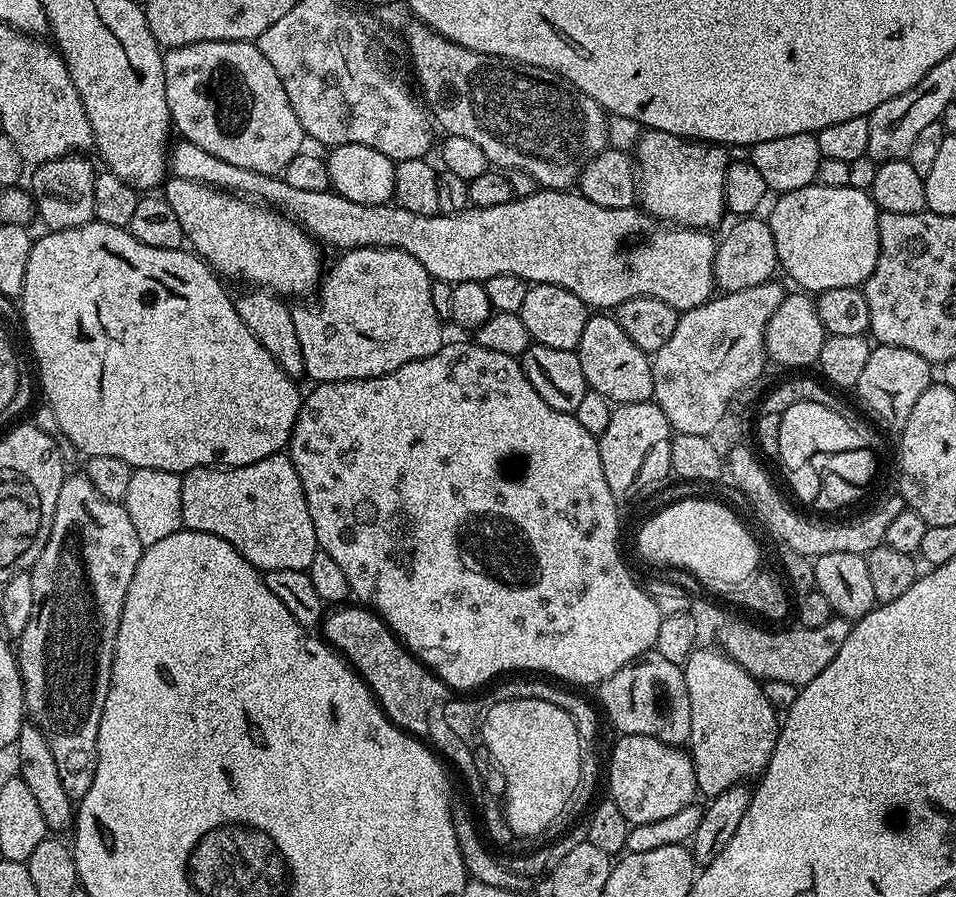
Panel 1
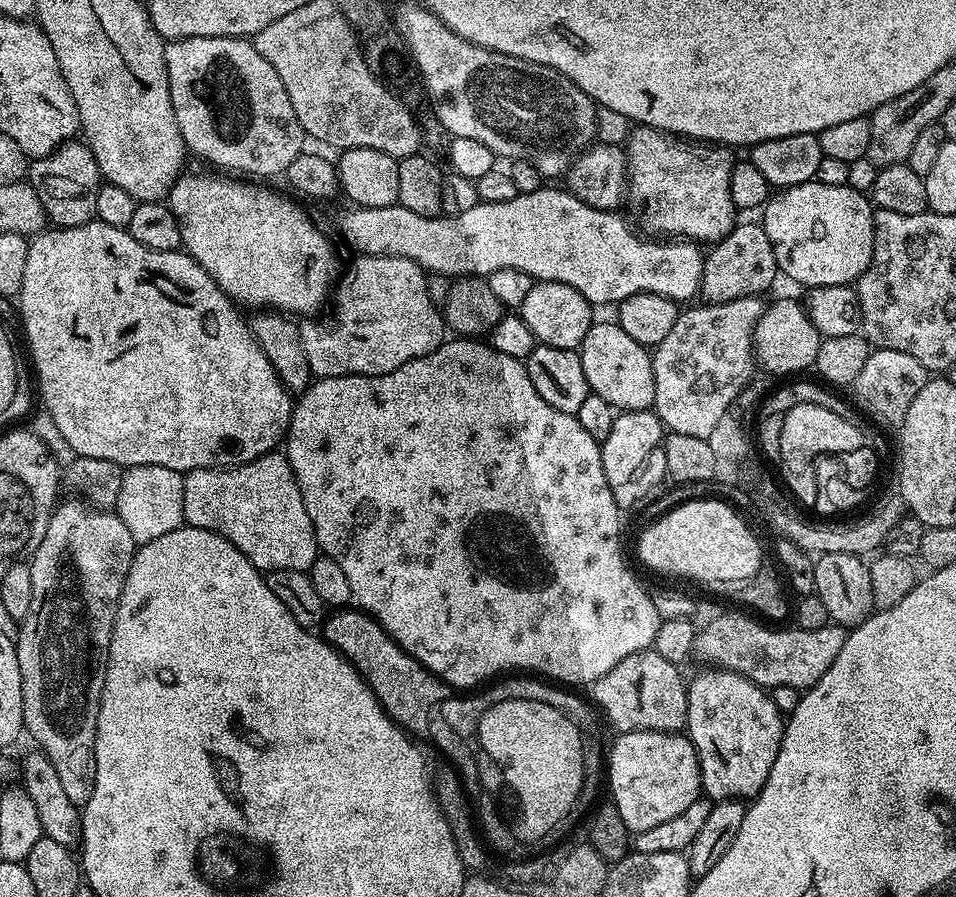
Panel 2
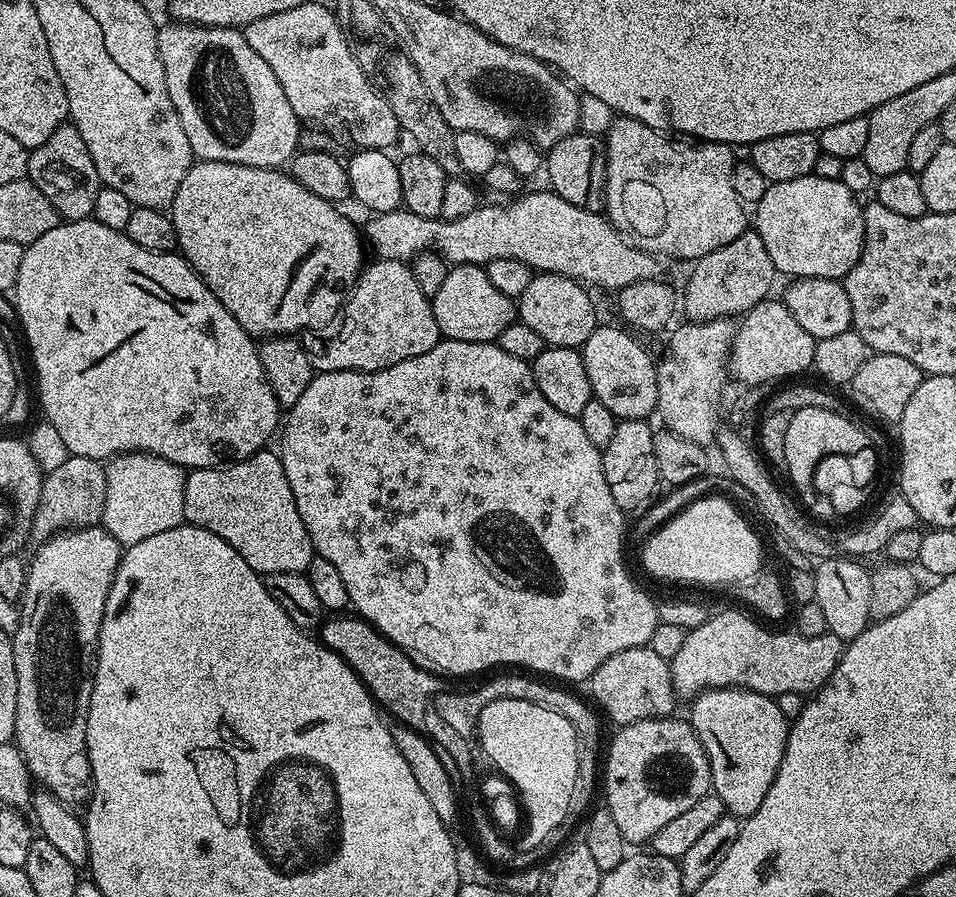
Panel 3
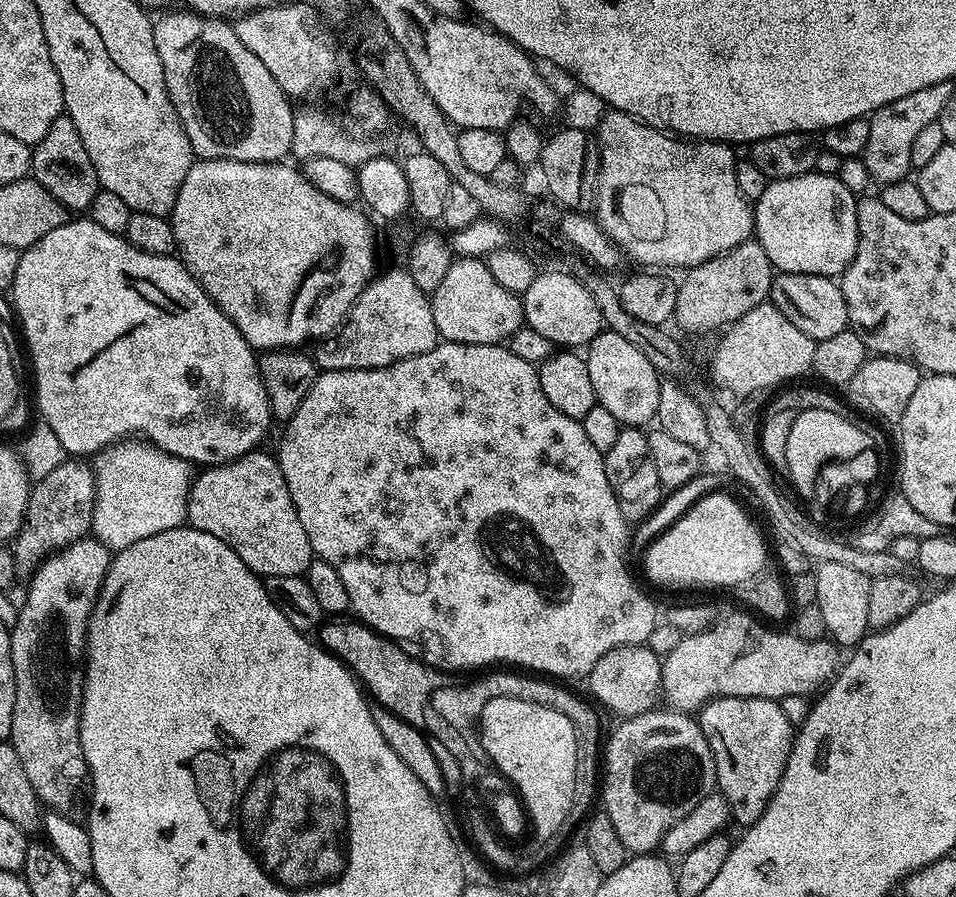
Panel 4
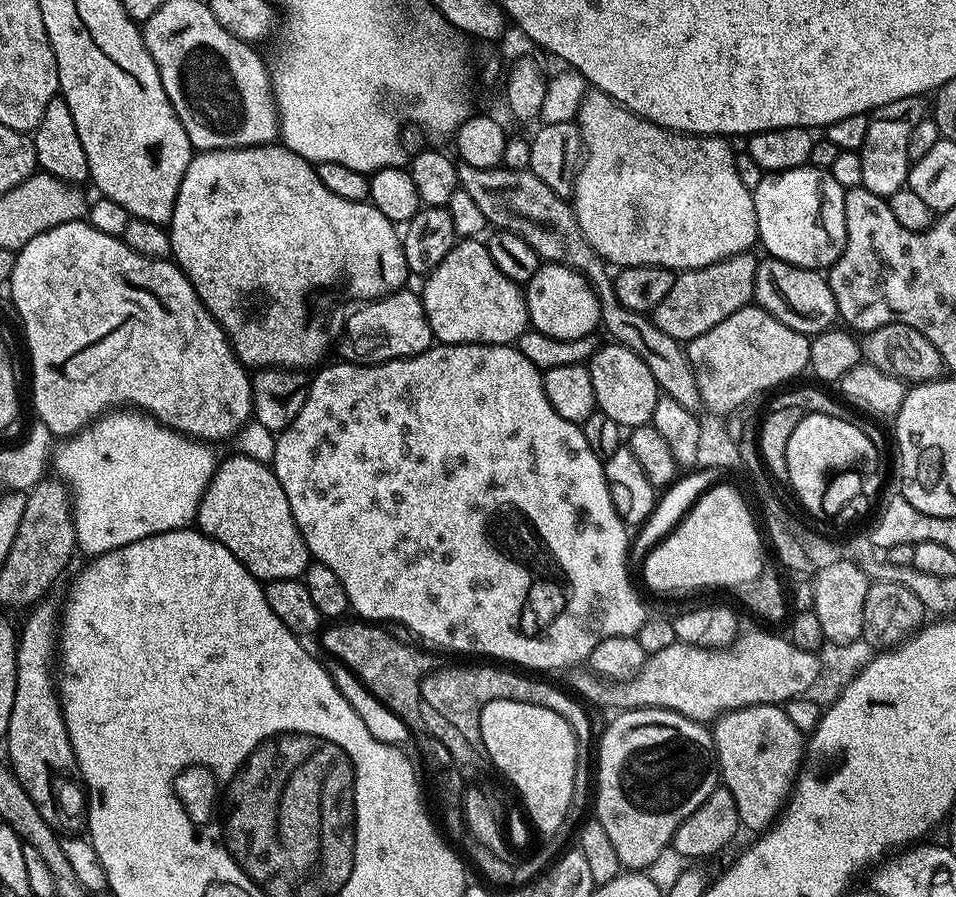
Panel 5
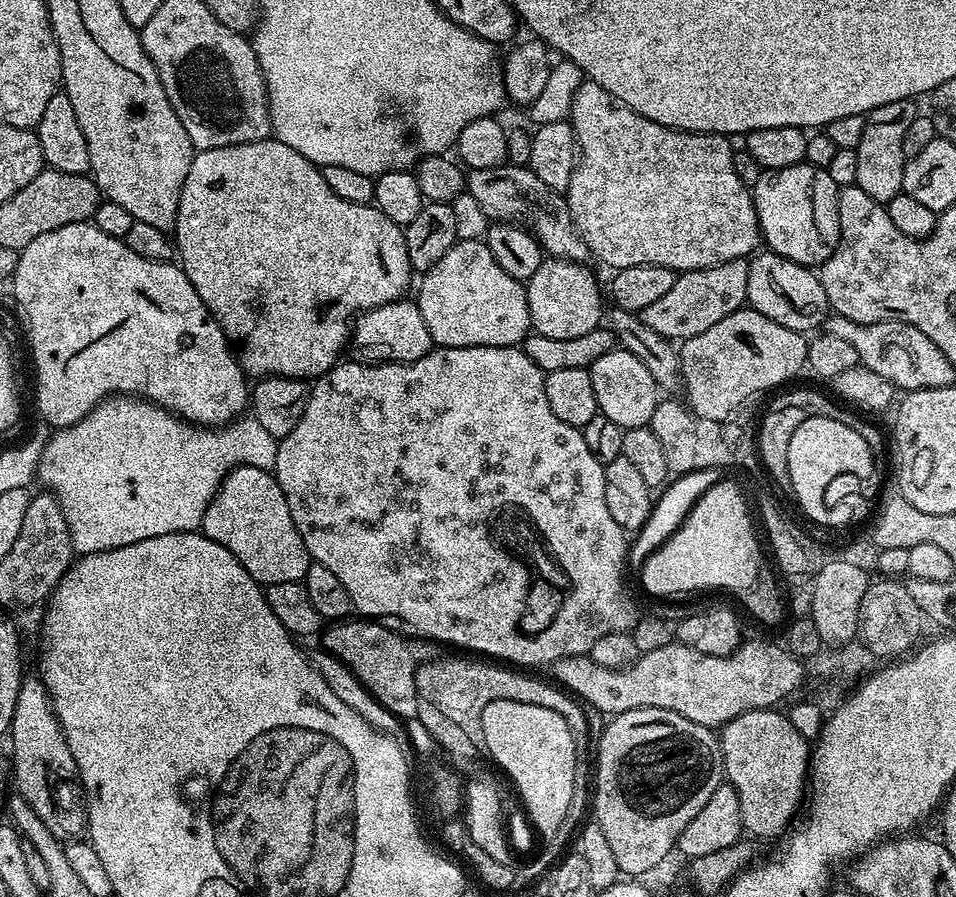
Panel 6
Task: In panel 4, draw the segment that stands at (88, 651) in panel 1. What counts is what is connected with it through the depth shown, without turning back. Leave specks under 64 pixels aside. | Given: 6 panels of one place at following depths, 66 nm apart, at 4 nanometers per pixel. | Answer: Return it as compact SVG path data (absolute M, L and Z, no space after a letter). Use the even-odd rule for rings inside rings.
M83 538L76 540L70 546L52 553L47 560L34 572L30 578L32 585L28 588L28 597L24 605L19 605L16 614L16 623L11 625L12 637L12 665L14 666L14 678L16 679L16 697L14 698L14 718L12 719L12 735L10 743L13 750L18 754L18 762L22 762L22 770L26 770L26 778L30 778L30 786L34 786L34 794L37 800L48 812L56 812L67 820L79 821L86 812L86 781L89 779L88 764L84 761L82 746L80 745L80 697L84 693L84 673L79 665L86 656L86 635L88 632L88 618L92 612L92 606L100 586L104 581L104 573L108 570L110 549L95 538Z

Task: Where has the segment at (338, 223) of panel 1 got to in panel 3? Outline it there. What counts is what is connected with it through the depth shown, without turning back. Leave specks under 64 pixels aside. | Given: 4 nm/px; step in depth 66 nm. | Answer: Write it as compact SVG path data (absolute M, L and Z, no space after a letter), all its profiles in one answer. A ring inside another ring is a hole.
M551 190L543 191L525 191L511 202L496 202L500 204L489 208L478 206L461 220L418 218L418 214L407 210L377 212L368 225L363 225L362 232L367 247L371 251L373 248L381 260L408 262L429 250L452 266L487 266L492 260L510 258L537 273L557 272L593 289L611 290L630 286L630 282L651 280L657 275L657 257L629 244L599 211L587 212L587 207L566 202Z

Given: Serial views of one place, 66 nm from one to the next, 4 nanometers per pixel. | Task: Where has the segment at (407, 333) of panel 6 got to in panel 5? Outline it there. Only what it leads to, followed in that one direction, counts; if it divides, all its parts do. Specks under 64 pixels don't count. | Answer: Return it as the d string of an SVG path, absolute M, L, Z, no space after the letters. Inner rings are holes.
M409 290L389 292L378 300L361 303L356 313L349 315L342 324L342 335L338 340L340 352L349 364L384 364L388 360L404 360L408 356L417 356L433 347L434 337L430 330L430 322L424 313L424 302L419 295Z

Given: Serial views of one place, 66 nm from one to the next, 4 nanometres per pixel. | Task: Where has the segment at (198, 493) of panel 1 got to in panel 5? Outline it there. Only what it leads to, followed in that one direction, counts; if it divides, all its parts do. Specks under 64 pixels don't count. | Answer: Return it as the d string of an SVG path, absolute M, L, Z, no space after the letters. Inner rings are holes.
M243 454L232 456L229 460L221 459L216 465L212 481L200 499L196 511L195 527L212 540L217 540L246 570L261 582L290 578L295 580L303 577L310 563L310 553L298 526L294 522L294 514L290 510L290 502L286 502L286 490L282 490L282 482L278 482L276 473L265 461L255 460Z

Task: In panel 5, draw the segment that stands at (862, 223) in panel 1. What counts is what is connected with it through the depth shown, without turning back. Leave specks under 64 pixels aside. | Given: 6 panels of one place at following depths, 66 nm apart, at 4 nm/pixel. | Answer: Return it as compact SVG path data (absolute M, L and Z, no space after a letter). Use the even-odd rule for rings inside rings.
M805 166L786 170L785 172L769 172L758 182L752 192L754 198L754 214L758 218L758 240L769 257L793 264L799 268L827 270L842 254L846 246L846 206L844 205L845 189L834 182L831 171L827 168Z

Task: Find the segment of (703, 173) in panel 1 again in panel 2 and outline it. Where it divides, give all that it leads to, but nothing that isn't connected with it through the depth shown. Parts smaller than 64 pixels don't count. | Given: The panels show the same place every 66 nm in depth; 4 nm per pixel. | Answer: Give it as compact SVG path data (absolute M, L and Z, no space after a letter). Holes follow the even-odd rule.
M636 126L628 133L626 141L626 208L636 215L636 220L640 223L639 231L652 238L683 238L688 242L715 242L722 239L728 232L732 231L738 223L738 210L730 198L730 170L734 163L734 156L731 156L727 147L713 144L711 142L701 142L691 138L681 138L675 134L659 132L656 128L645 128Z

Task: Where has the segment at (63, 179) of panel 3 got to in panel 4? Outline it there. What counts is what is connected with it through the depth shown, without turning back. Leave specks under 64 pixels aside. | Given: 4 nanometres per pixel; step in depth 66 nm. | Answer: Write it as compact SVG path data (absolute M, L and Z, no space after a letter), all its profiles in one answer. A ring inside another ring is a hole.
M67 114L54 118L54 122L50 122L50 130L46 130L46 138L39 140L32 148L30 172L69 210L87 210L94 202L96 193L101 191L94 162L90 162L90 154L86 154L86 146L82 146L82 138L78 138L78 129Z

